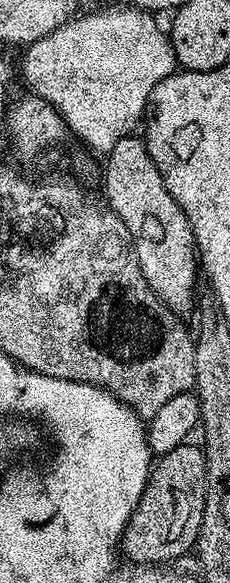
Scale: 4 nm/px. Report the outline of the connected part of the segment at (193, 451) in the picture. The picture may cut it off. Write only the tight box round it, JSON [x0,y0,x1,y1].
[121,442,204,566]

